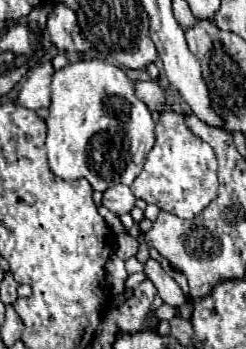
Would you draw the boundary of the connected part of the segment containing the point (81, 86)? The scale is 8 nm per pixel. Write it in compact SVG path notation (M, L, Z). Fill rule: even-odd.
M100 58L78 60L64 66L52 78L52 104L48 110L50 116L46 120L46 152L50 170L58 178L66 182L86 178L90 186L100 192L106 192L116 184L132 184L132 180L144 166L146 154L154 146L154 120L146 104L136 98L134 82L118 66L108 64Z

